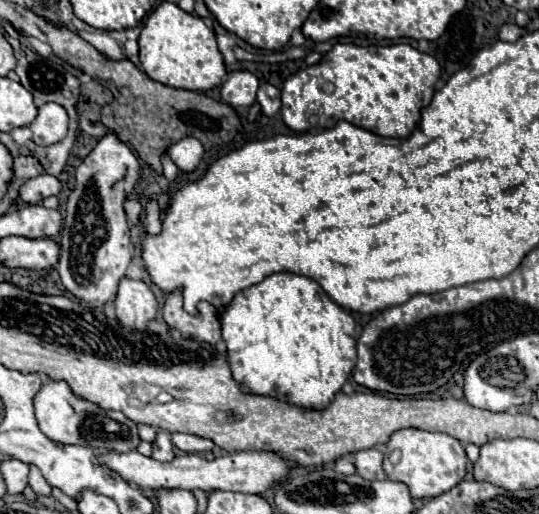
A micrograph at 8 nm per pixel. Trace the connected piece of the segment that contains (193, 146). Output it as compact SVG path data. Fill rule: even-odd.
M183 138L183 140L175 142L167 150L167 154L177 164L177 168L181 168L183 172L193 172L203 156L203 146L197 138Z

